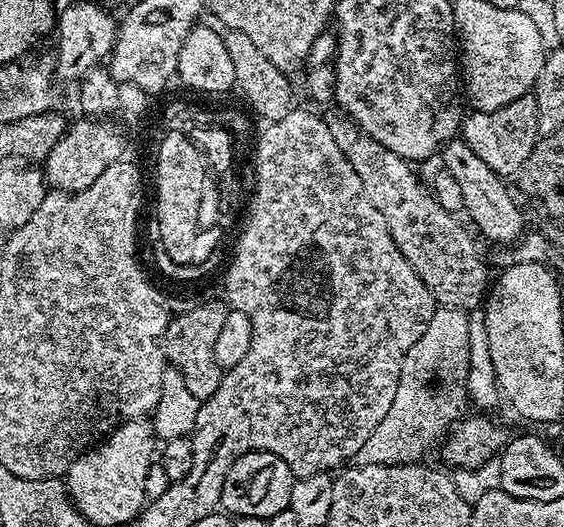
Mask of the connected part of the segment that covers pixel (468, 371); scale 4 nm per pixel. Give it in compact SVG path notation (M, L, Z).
M457 307L436 308L425 333L403 358L397 394L393 397L389 413L377 425L369 441L365 441L355 454L353 461L356 466L414 464L462 416L467 395L479 409L495 407L501 403L493 359L490 357L486 321L482 314L475 313L471 316Z

